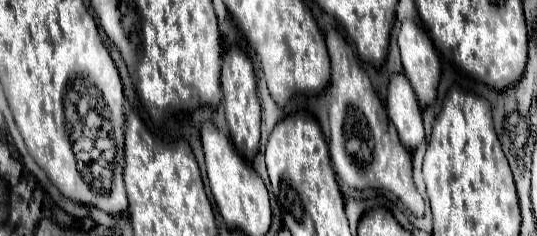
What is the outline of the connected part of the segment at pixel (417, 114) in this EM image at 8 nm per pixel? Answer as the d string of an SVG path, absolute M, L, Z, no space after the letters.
M396 73L390 77L388 83L388 97L386 109L390 121L394 123L400 141L406 149L416 149L424 141L424 127L422 127L422 111L414 89L404 73Z

